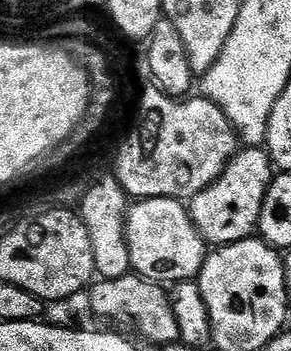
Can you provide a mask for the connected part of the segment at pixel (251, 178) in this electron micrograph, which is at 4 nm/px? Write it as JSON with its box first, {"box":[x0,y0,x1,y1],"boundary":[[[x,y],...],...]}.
{"box":[189,148,273,247],"boundary":[[[240,148],[223,168],[221,176],[189,202],[191,221],[199,229],[203,240],[215,247],[248,240],[258,230],[259,216],[272,176],[273,162],[266,148]]]}

